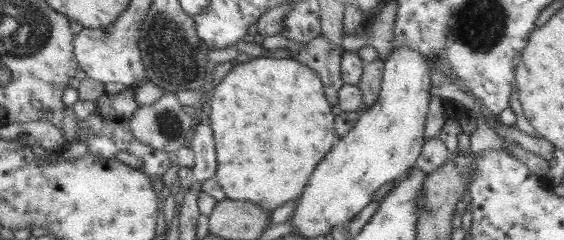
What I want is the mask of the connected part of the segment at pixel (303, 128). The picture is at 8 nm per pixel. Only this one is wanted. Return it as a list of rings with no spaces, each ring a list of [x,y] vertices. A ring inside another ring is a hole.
[[[264,56],[238,60],[226,80],[216,85],[211,99],[210,118],[220,154],[216,180],[226,186],[225,194],[232,200],[255,202],[271,212],[302,197],[318,165],[341,141],[336,133],[337,111],[316,69],[292,58]]]

